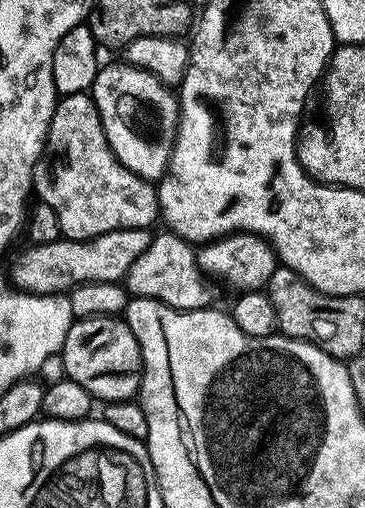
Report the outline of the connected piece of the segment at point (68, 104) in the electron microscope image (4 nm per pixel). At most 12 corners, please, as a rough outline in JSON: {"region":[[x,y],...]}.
{"region":[[88,92],[66,93],[33,172],[61,236],[149,229],[157,185],[119,163]]}

